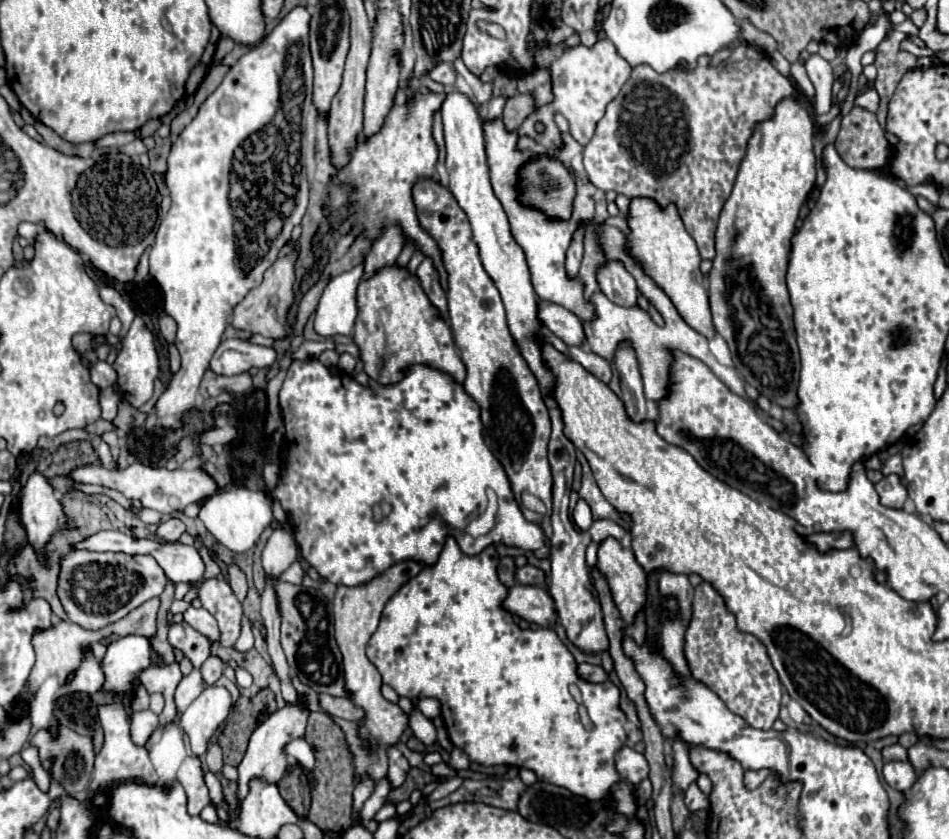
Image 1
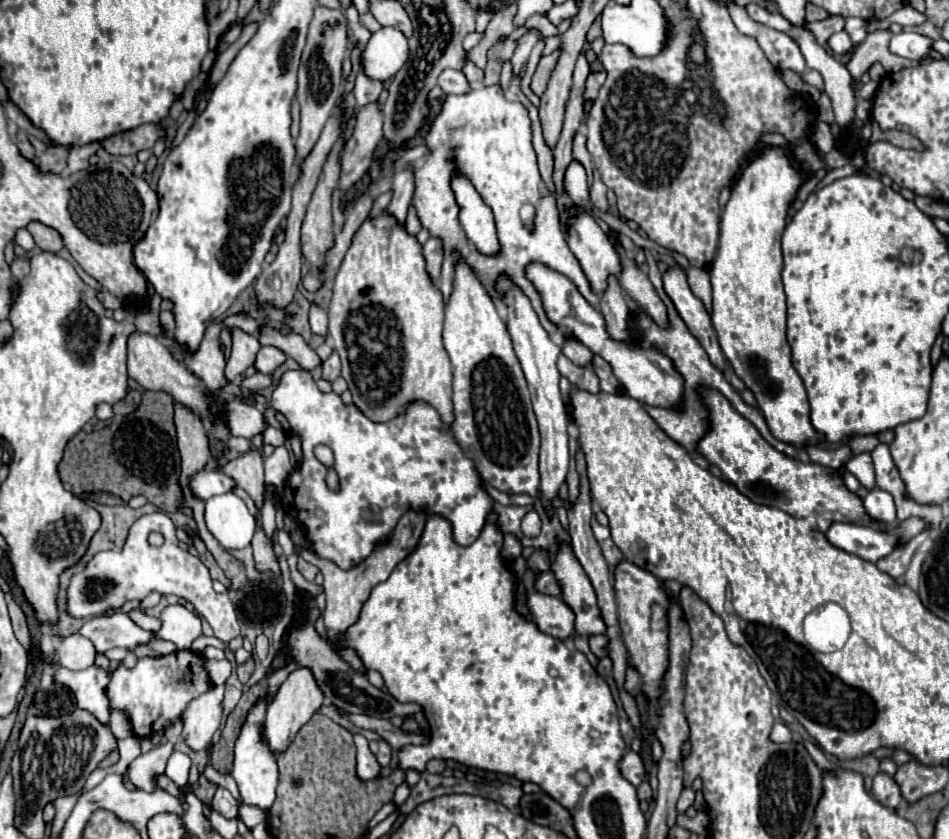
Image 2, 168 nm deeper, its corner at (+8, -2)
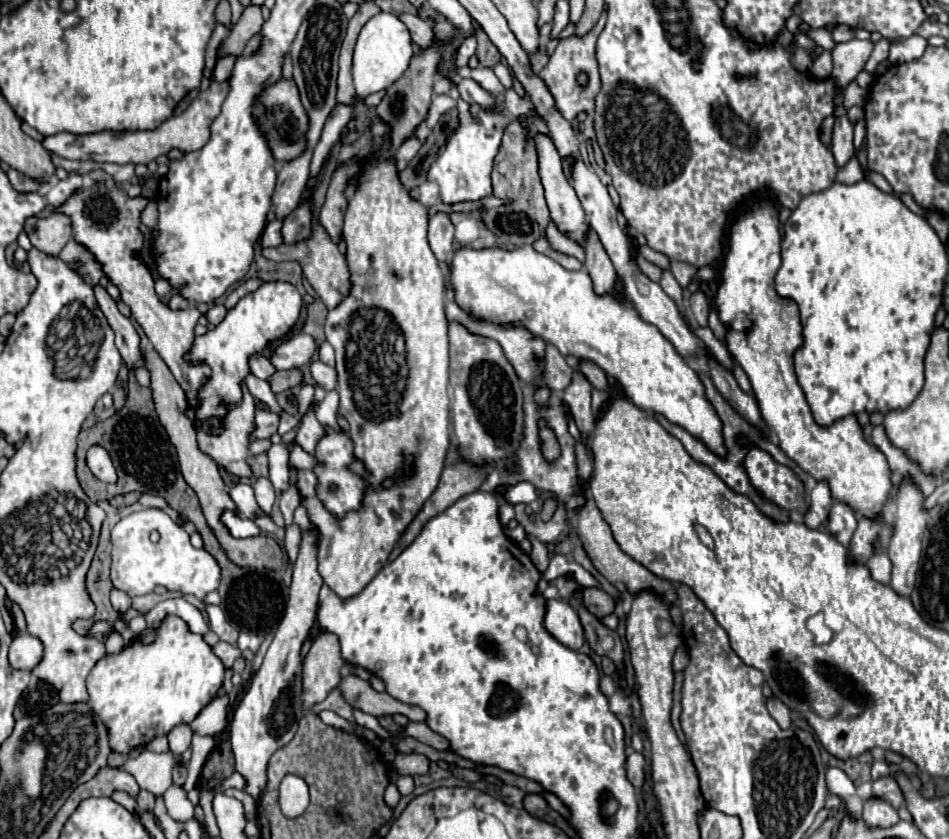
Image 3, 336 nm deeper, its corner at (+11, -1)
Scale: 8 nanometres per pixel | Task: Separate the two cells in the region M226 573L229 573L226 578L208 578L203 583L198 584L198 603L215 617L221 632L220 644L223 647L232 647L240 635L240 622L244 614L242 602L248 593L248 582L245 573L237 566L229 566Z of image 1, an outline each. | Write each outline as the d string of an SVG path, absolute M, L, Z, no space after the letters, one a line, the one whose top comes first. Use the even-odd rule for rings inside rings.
M234 565L229 566L228 569L226 569L226 573L229 573L229 576L226 575L226 579L228 580L229 586L231 586L235 597L237 597L239 602L244 602L248 593L248 582L245 573Z
M208 578L198 584L198 603L215 617L220 632L220 644L232 647L240 635L240 622L244 614L242 602L235 597L228 580Z

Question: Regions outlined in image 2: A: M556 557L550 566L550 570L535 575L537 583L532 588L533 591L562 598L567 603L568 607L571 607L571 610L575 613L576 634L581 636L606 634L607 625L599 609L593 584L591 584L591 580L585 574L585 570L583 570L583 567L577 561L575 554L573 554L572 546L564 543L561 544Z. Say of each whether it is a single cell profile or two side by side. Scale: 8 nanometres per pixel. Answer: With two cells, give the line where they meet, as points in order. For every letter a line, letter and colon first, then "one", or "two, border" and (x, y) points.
A: two, border (551, 569), (559, 583), (562, 597)

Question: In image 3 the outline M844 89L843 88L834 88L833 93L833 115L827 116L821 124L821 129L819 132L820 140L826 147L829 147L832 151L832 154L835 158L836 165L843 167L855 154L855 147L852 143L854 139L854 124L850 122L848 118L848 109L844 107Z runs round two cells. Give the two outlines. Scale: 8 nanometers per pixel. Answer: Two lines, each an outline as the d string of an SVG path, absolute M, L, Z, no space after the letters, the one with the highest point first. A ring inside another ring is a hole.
M834 88L833 93L833 115L835 118L833 124L833 131L832 131L832 140L831 140L831 151L835 158L836 165L839 167L843 167L846 165L847 162L853 157L855 154L855 147L852 143L854 139L854 124L850 122L850 118L848 118L848 109L844 107L844 89L843 88Z
M834 115L827 116L827 118L823 120L819 132L821 142L824 143L824 145L826 145L826 147L829 148L831 147L834 121L835 121Z

